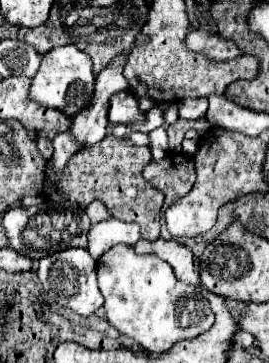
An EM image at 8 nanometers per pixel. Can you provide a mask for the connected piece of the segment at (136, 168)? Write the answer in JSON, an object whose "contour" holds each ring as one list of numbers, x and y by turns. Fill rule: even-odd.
{"contour":[[106,135,102,143,96,143,94,147,84,147,78,153,74,153,62,171,54,171,52,159,46,159,44,193,46,197,50,195,50,183,52,183,56,195,66,197,82,207,86,207,92,201,100,201,106,205,112,217,120,221,138,223,142,237,154,241,160,237,158,213,160,213,160,205,164,203,164,195,142,179,142,171,150,161,152,155,148,147,136,147,128,139,116,139,114,135],[112,177,116,177,114,185,112,185]]}

